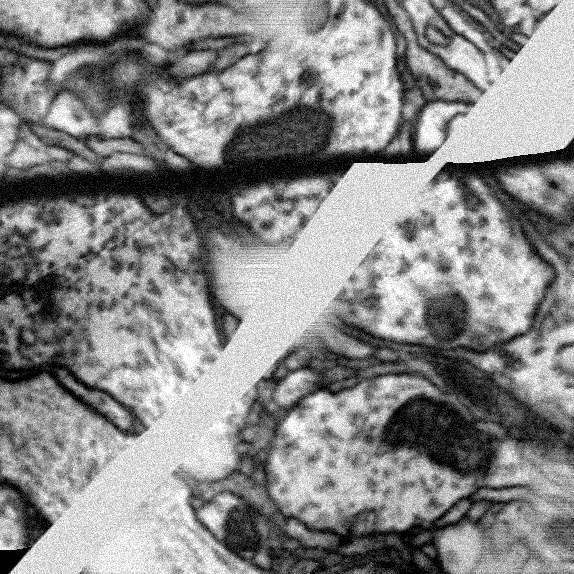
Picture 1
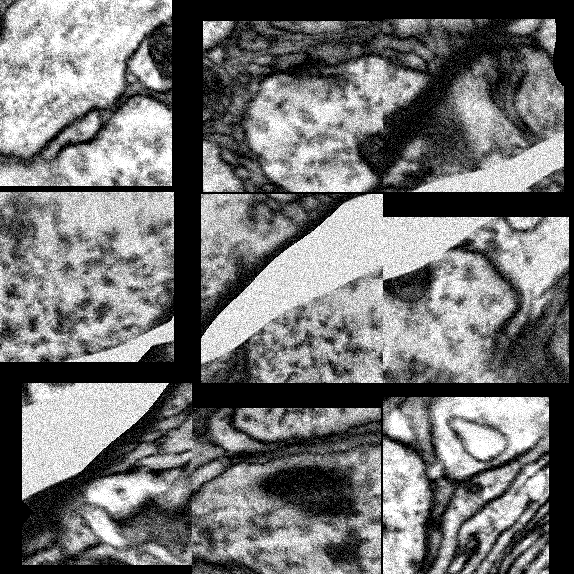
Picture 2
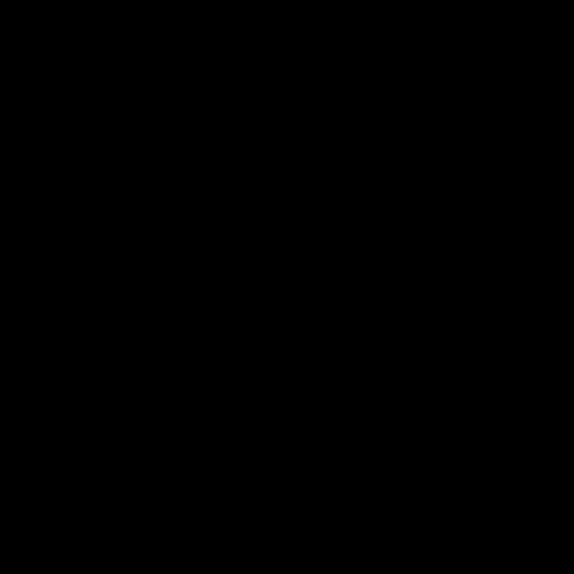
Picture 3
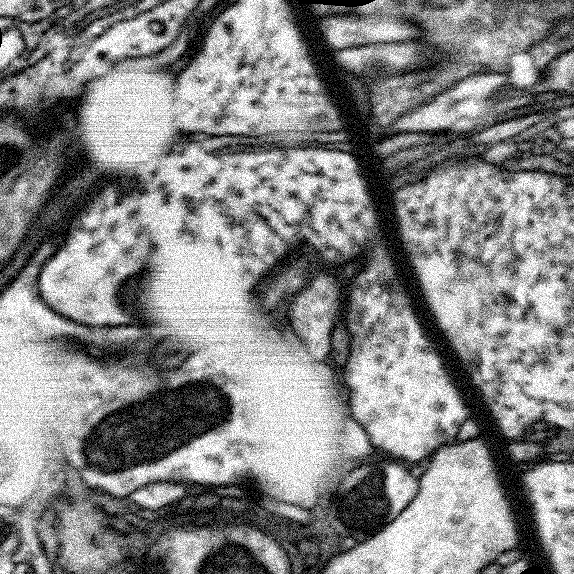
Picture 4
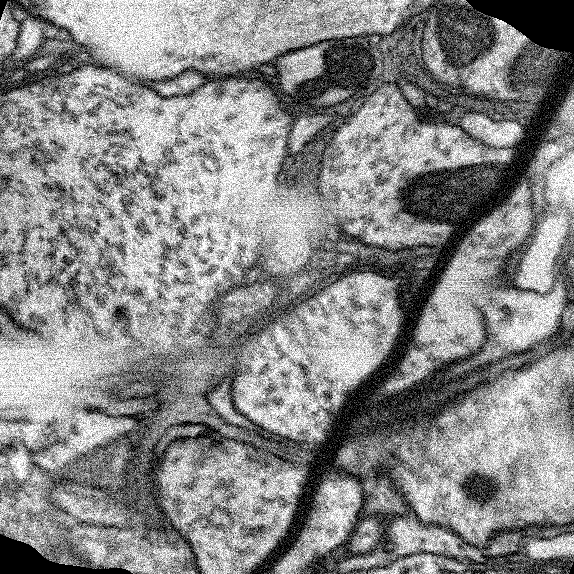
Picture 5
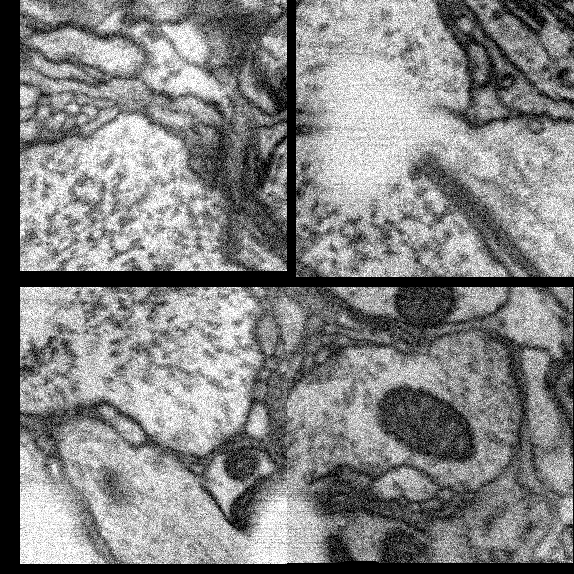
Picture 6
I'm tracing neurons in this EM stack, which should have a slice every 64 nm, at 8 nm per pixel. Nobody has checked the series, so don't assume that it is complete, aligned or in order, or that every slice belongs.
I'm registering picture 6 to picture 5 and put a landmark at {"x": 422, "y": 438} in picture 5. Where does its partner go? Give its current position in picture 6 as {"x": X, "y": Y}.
{"x": 495, "y": 185}

